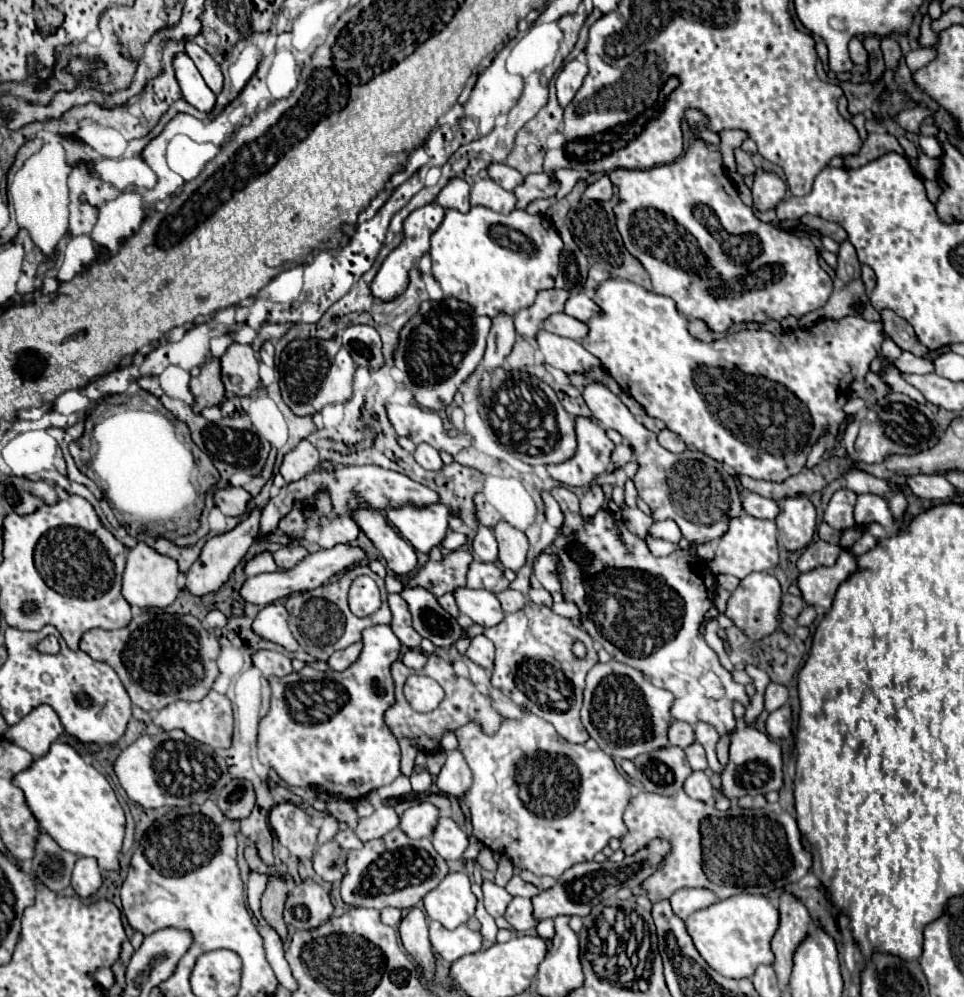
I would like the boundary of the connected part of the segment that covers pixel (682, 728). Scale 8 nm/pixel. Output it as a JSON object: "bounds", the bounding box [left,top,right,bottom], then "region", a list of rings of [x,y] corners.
{"bounds":[669,721,695,749],"region":[[[675,721],[669,727],[669,743],[675,745],[675,747],[681,747],[681,749],[687,749],[687,745],[695,743],[695,731],[693,731],[693,727],[689,723]]]}

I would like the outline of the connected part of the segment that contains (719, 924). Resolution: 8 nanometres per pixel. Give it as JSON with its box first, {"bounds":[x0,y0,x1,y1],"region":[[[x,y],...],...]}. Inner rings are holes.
{"bounds":[685,893,779,977],"region":[[[741,893],[723,899],[707,909],[695,911],[685,923],[701,957],[723,977],[753,977],[757,965],[771,965],[775,959],[771,953],[771,939],[779,927],[779,911],[763,895]]]}

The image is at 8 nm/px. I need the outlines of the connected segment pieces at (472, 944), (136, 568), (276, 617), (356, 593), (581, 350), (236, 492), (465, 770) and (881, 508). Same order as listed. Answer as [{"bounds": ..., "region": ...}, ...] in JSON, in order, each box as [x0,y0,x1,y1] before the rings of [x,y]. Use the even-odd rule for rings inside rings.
[{"bounds":[429,921,483,963],"region":[[[437,921],[429,923],[429,939],[433,951],[437,951],[449,963],[455,963],[459,957],[477,953],[483,945],[479,931],[471,931],[467,925],[459,925],[457,929],[449,931]]]},{"bounds":[123,543,179,607],"region":[[[137,543],[137,547],[129,549],[127,565],[123,573],[123,597],[129,605],[135,607],[169,607],[179,589],[177,589],[177,561],[165,555],[159,555],[155,549],[147,547],[145,543]]]},{"bounds":[253,603,299,651],"region":[[[271,603],[257,613],[253,631],[267,641],[283,645],[287,651],[297,651],[299,645],[289,631],[288,617],[289,613],[281,603]]]},{"bounds":[349,577,381,617],"region":[[[357,577],[349,589],[349,607],[353,615],[367,617],[381,607],[379,587],[371,577]]]},{"bounds":[537,329,601,375],"region":[[[541,329],[537,333],[537,345],[539,345],[541,353],[545,355],[545,363],[549,363],[569,375],[587,373],[593,367],[601,365],[601,361],[595,355],[591,355],[581,343],[553,335],[545,329]]]},{"bounds":[215,487,251,517],"region":[[[227,487],[215,493],[215,505],[223,511],[223,515],[239,517],[247,511],[247,503],[251,501],[251,493],[241,487]]]},{"bounds":[437,749,471,799],"region":[[[459,749],[447,753],[447,761],[437,775],[437,787],[441,789],[441,793],[449,793],[457,799],[461,799],[471,787],[471,769]]]},{"bounds":[855,493,895,531],"region":[[[873,493],[857,497],[855,521],[857,521],[857,525],[881,523],[883,527],[887,527],[887,531],[895,529],[895,519],[893,519],[893,513],[887,505],[887,499],[881,495],[873,495]]]}]

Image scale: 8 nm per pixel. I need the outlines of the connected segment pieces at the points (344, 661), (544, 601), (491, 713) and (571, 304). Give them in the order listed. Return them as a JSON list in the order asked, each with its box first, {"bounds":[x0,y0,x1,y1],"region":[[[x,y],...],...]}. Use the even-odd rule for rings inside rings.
[{"bounds":[329,641,361,671],"region":[[[357,641],[355,645],[351,645],[351,647],[347,647],[347,649],[343,649],[343,651],[339,651],[339,653],[333,653],[331,657],[329,657],[329,667],[331,669],[335,669],[335,671],[345,671],[351,663],[355,663],[357,661],[357,657],[359,657],[359,653],[361,653],[361,641]]]},{"bounds":[529,587,553,607],"region":[[[531,587],[531,591],[529,591],[529,599],[531,599],[533,603],[537,603],[537,605],[547,605],[547,607],[553,605],[551,593],[545,591],[543,587]]]},{"bounds":[385,655,501,753],"region":[[[429,655],[427,665],[425,665],[421,671],[409,669],[409,667],[405,667],[401,661],[395,661],[395,663],[391,665],[391,675],[393,675],[395,687],[397,687],[397,689],[395,689],[397,701],[395,701],[395,705],[385,713],[385,721],[387,721],[389,729],[393,731],[393,735],[395,735],[397,739],[401,739],[401,737],[411,737],[413,743],[415,743],[421,751],[433,753],[433,751],[439,749],[439,741],[441,741],[441,735],[443,735],[445,731],[449,731],[449,729],[455,731],[457,727],[465,725],[467,721],[477,721],[477,723],[483,727],[483,731],[485,731],[487,735],[491,735],[491,733],[495,733],[495,731],[499,729],[501,715],[491,707],[489,697],[481,695],[481,693],[477,691],[477,687],[475,687],[469,679],[457,677],[457,675],[453,673],[453,667],[451,667],[449,661],[445,661],[445,659],[437,657],[437,655]],[[409,675],[427,675],[427,677],[435,679],[435,681],[443,687],[445,699],[441,701],[441,705],[439,705],[437,709],[433,709],[433,711],[429,711],[429,713],[417,713],[415,709],[411,709],[411,705],[407,705],[407,699],[405,699],[405,695],[403,695],[403,683],[405,683],[405,679],[407,679]]]},{"bounds":[565,291,601,321],"region":[[[581,291],[581,293],[575,293],[575,295],[569,297],[569,301],[565,305],[565,313],[575,317],[575,319],[579,319],[579,321],[589,321],[595,315],[601,315],[601,309],[593,299],[589,299]]]}]

